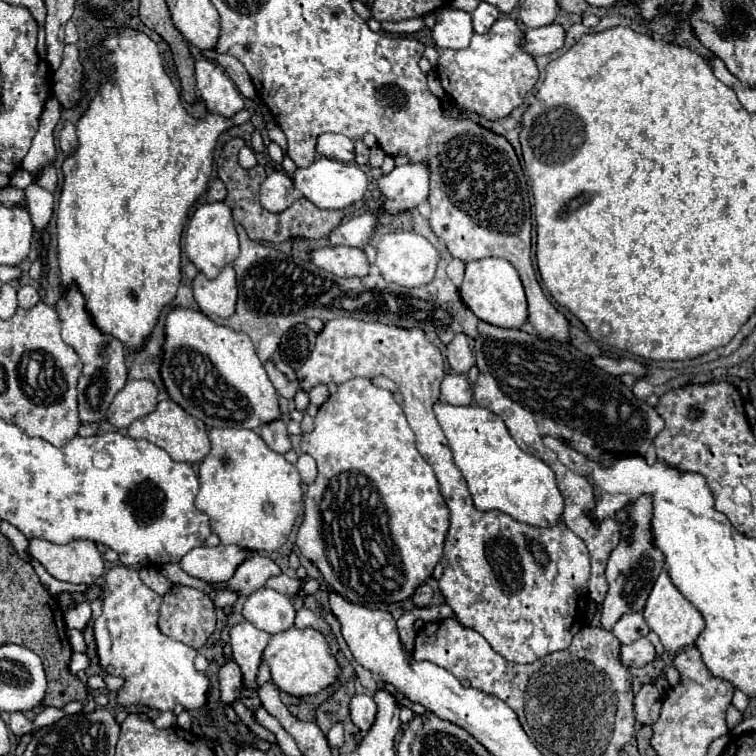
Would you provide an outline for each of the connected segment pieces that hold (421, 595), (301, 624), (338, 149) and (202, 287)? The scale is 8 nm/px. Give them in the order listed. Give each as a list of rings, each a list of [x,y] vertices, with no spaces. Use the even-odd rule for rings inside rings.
[[[422,585],[422,587],[418,587],[418,591],[414,593],[414,597],[412,597],[412,601],[418,605],[418,607],[426,607],[428,603],[430,603],[430,599],[432,599],[432,595],[434,595],[434,591],[432,591],[432,587],[430,585]]]
[[[302,607],[300,611],[296,611],[296,627],[298,629],[306,629],[306,627],[312,627],[312,629],[318,629],[318,617],[314,611]]]
[[[322,133],[316,143],[316,151],[330,159],[340,159],[344,163],[354,159],[354,143],[340,133]]]
[[[228,265],[216,279],[206,279],[204,275],[196,275],[192,281],[192,291],[198,307],[204,313],[212,313],[220,319],[230,317],[236,311],[238,287],[236,287],[236,273]]]

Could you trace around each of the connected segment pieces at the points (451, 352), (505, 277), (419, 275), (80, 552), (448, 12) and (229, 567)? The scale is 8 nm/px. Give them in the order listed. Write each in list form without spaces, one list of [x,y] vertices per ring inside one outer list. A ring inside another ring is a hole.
[[[458,333],[448,345],[446,345],[446,357],[450,367],[456,373],[468,373],[468,369],[474,365],[474,355],[468,343],[468,337],[464,333]]]
[[[486,257],[486,259],[466,263],[466,273],[464,273],[458,293],[464,301],[464,305],[470,307],[472,313],[484,323],[490,323],[496,327],[508,327],[508,329],[512,329],[512,327],[518,329],[526,323],[528,303],[526,303],[524,287],[518,277],[518,271],[506,259]]]
[[[392,231],[386,233],[378,245],[376,245],[376,267],[380,269],[382,277],[388,283],[396,283],[402,287],[424,287],[428,285],[436,274],[436,263],[438,263],[438,251],[434,245],[424,239],[418,233],[412,231]]]
[[[32,539],[28,551],[60,581],[88,585],[96,583],[104,573],[104,557],[94,541],[78,539],[66,545],[56,545],[44,539]]]
[[[440,7],[436,11],[436,25],[432,27],[432,39],[438,49],[464,49],[474,35],[472,17],[466,11],[452,7]]]
[[[216,545],[216,547],[194,547],[180,559],[182,571],[186,571],[190,577],[218,583],[232,577],[232,571],[236,571],[236,563],[248,555],[248,549],[236,547],[236,545]]]

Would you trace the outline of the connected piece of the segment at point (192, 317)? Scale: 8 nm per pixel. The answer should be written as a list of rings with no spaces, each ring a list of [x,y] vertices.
[[[174,307],[166,315],[164,323],[164,345],[162,345],[162,367],[160,377],[172,401],[176,401],[192,417],[206,423],[206,427],[240,427],[256,429],[272,419],[280,417],[276,391],[264,371],[262,361],[254,353],[254,345],[248,335],[220,327],[216,321],[208,319],[202,311],[188,307]]]

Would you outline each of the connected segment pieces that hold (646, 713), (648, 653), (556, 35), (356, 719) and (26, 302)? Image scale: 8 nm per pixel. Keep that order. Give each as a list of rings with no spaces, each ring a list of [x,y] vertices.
[[[642,685],[642,689],[636,693],[634,699],[634,713],[636,719],[644,725],[654,725],[660,717],[660,707],[662,707],[662,697],[656,691],[654,685]]]
[[[646,637],[634,641],[632,645],[620,647],[620,663],[624,667],[644,667],[646,663],[650,663],[654,659],[656,659],[654,647]]]
[[[552,23],[548,27],[538,29],[524,29],[524,43],[522,51],[526,51],[532,57],[548,55],[564,45],[564,29],[558,23]]]
[[[354,695],[354,699],[350,701],[350,717],[352,723],[362,731],[368,733],[368,729],[372,727],[374,719],[376,719],[376,701],[372,695]]]
[[[24,285],[24,287],[18,289],[18,305],[22,309],[34,307],[38,301],[40,301],[40,295],[38,295],[38,291],[32,285]]]

